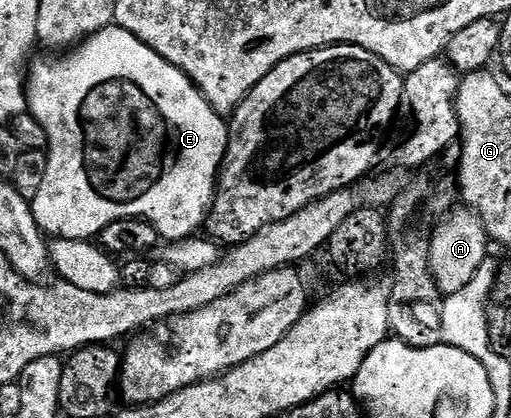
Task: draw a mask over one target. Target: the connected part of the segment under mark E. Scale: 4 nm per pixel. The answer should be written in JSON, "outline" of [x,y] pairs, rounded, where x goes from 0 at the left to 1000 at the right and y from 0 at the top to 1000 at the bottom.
{"outline":[[[217,57],[205,72],[168,93],[166,100],[143,112],[127,134],[114,134],[108,148],[74,148],[57,160],[51,232],[55,263],[70,289],[82,299],[90,318],[90,340],[98,347],[98,368],[90,378],[90,419],[78,459],[61,481],[59,493],[68,512],[70,536],[86,562],[100,572],[139,569],[141,574],[184,574],[198,562],[211,536],[237,522],[284,522],[295,531],[311,562],[325,574],[350,574],[386,562],[397,548],[403,517],[419,488],[419,469],[427,443],[427,409],[434,402],[434,385],[442,380],[442,356],[450,344],[450,306],[444,285],[425,273],[411,256],[407,239],[380,203],[352,163],[329,153],[297,115],[290,115],[258,77],[239,62]]]}

